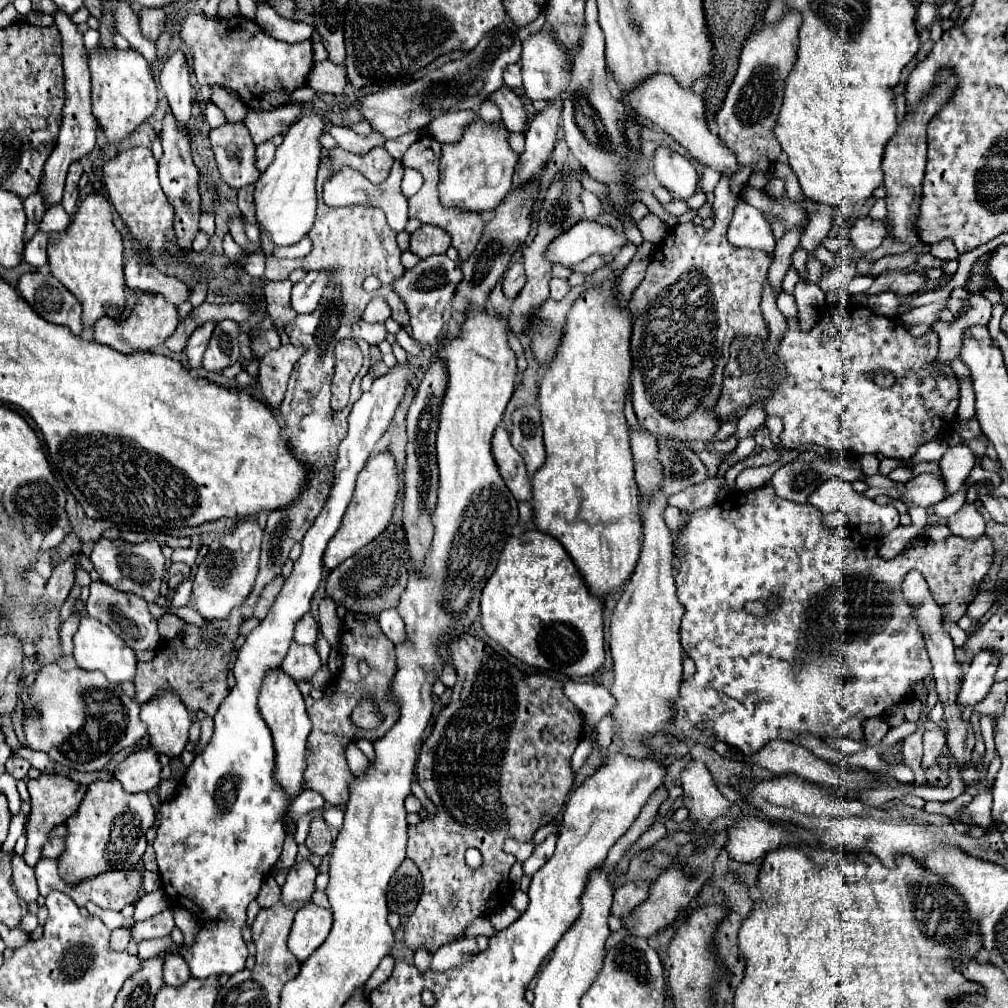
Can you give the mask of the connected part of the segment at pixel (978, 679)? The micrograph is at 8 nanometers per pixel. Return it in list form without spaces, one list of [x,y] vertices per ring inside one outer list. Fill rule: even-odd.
[[[983,649],[973,657],[971,665],[967,667],[965,679],[961,683],[961,693],[957,701],[959,707],[971,707],[985,699],[985,695],[993,685],[993,677],[999,667],[999,661],[1001,657],[989,649]]]

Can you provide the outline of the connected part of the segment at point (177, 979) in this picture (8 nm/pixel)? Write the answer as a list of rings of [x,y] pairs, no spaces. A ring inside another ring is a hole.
[[[167,953],[163,957],[163,981],[166,985],[179,987],[189,979],[189,967],[179,953]]]

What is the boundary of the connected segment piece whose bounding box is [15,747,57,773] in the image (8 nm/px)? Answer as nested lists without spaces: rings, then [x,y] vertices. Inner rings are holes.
[[[21,747],[19,751],[15,751],[15,755],[19,757],[25,757],[35,769],[39,769],[41,773],[55,773],[57,771],[57,763],[47,755],[47,753],[41,753],[41,751],[33,751],[29,747]]]

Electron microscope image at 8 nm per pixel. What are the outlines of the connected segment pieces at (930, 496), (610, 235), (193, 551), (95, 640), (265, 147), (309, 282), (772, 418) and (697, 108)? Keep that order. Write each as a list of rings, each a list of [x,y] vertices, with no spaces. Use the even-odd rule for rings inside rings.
[[[921,473],[919,477],[905,483],[907,489],[901,491],[901,501],[905,505],[933,507],[945,499],[945,479],[943,473]]]
[[[579,221],[569,231],[557,235],[547,251],[545,259],[557,265],[577,265],[593,253],[615,255],[621,245],[627,243],[627,237],[621,227],[601,225],[597,221]]]
[[[195,545],[195,547],[189,547],[189,549],[175,549],[171,559],[183,561],[183,563],[187,563],[189,567],[193,567],[193,563],[195,563],[195,557],[197,557],[197,549],[199,549],[199,545]]]
[[[83,617],[79,623],[79,629],[73,635],[73,643],[75,643],[73,657],[81,669],[101,671],[111,683],[133,681],[135,667],[137,667],[137,659],[135,659],[133,649],[129,649],[125,645],[125,641],[121,641],[121,637],[117,637],[107,625],[101,625],[101,621],[91,619],[91,617]]]
[[[265,141],[265,143],[257,145],[257,151],[255,151],[255,165],[257,165],[257,169],[259,169],[261,173],[271,165],[273,159],[275,159],[275,145],[273,145],[271,141]]]
[[[309,271],[299,283],[293,285],[291,305],[297,313],[311,313],[313,309],[317,309],[327,283],[325,277],[329,277],[325,271]]]
[[[767,415],[765,425],[767,425],[767,427],[769,427],[769,431],[771,431],[771,439],[773,439],[773,443],[775,443],[775,445],[779,445],[779,435],[781,435],[781,431],[783,431],[781,417],[777,417],[777,415]]]
[[[657,73],[653,77],[649,77],[649,81],[641,83],[641,87],[637,87],[633,93],[629,93],[627,99],[625,99],[625,103],[639,117],[649,119],[651,123],[659,125],[665,133],[669,133],[701,165],[711,167],[711,169],[719,171],[721,175],[729,175],[729,177],[733,177],[737,173],[739,165],[737,165],[735,153],[729,147],[725,147],[719,141],[719,137],[715,133],[711,133],[711,129],[707,127],[703,101],[701,101],[701,97],[693,89],[685,89],[685,87],[677,85],[677,81],[673,81],[673,77]]]

